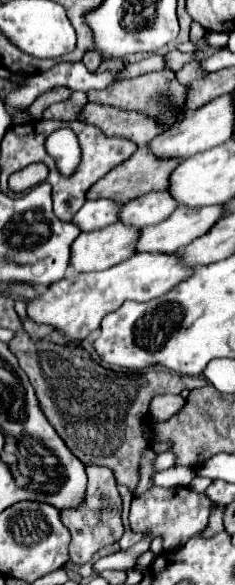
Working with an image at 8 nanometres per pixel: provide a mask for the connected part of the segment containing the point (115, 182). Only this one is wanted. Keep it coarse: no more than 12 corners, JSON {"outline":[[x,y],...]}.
{"outline":[[138,148],[88,192],[120,204],[170,184],[180,158]]}

